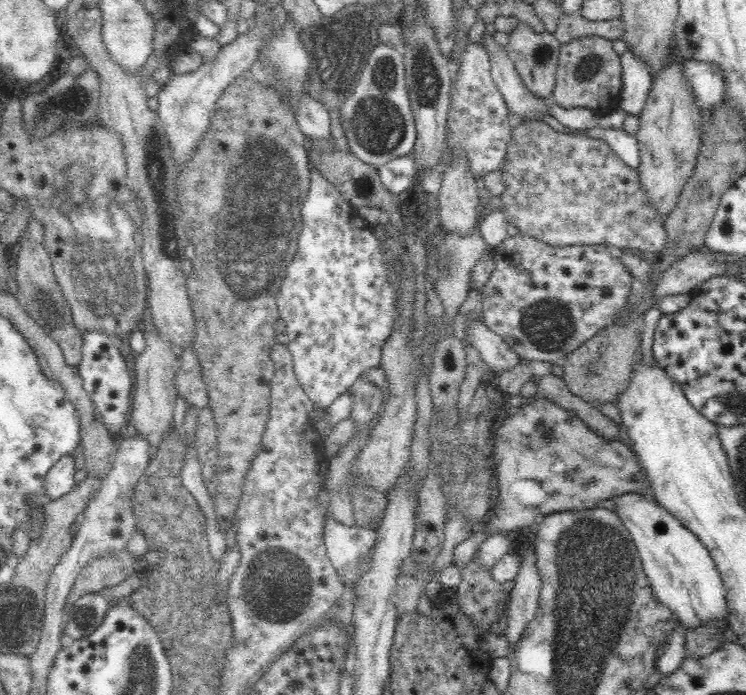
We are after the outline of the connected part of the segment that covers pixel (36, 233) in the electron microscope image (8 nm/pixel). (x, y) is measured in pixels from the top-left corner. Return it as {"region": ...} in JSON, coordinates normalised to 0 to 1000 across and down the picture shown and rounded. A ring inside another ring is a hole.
{"region":[[[42,314],[39,325],[31,331],[24,348],[27,360],[23,368],[19,426],[34,450],[60,475],[62,482],[70,485],[80,496],[87,524],[105,528],[110,515],[111,483],[101,472],[95,442],[74,403],[71,380],[64,361],[59,357],[58,342],[59,324]]]}

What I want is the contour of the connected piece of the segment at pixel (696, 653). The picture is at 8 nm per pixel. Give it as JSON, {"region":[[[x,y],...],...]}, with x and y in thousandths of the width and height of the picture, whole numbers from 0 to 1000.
{"region":[[[969,895],[941,898],[936,904],[918,906],[921,941],[930,947],[941,947],[957,938],[971,924]]]}

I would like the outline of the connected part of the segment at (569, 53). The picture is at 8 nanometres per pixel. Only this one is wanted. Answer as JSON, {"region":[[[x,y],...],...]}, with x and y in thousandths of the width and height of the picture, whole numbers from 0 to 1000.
{"region":[[[786,50],[752,63],[745,101],[745,122],[737,144],[756,155],[769,153],[804,154],[804,147],[819,137],[818,129],[834,128],[832,81],[823,73],[820,59],[802,50]]]}

